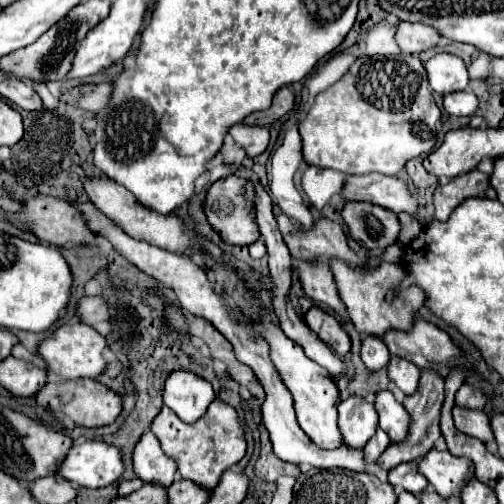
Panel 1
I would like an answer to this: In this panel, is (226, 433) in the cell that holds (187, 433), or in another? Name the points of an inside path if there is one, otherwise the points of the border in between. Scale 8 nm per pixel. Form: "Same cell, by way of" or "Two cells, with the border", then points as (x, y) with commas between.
Same cell, by way of (207, 433)

